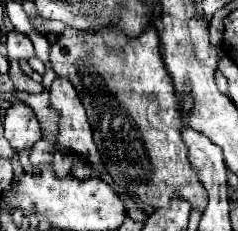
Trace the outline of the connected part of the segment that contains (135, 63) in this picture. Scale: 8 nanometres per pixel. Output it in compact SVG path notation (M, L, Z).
M63 28L63 32L57 32L55 36L57 40L51 44L49 62L57 76L73 82L79 92L101 160L113 182L133 190L145 204L155 208L167 208L171 200L179 196L191 202L193 210L203 212L207 206L207 192L187 160L187 146L181 140L179 100L175 98L175 86L171 86L171 78L167 78L167 70L159 54L157 30L147 28L139 38L127 38L119 34L117 28L103 28L99 32L69 32L69 28Z

